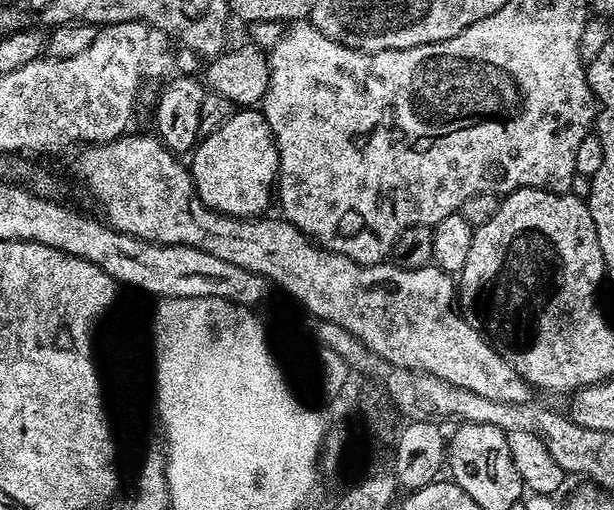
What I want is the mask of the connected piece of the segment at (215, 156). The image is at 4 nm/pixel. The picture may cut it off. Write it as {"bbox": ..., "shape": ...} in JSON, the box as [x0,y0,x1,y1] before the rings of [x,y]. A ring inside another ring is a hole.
{"bbox":[192,109,278,219],"shape":[[[238,109],[221,123],[215,131],[209,132],[192,152],[192,174],[194,187],[199,197],[214,211],[221,215],[234,215],[238,219],[252,219],[263,214],[262,211],[272,203],[272,192],[278,177],[278,146],[270,132],[268,121],[258,109]]]}

